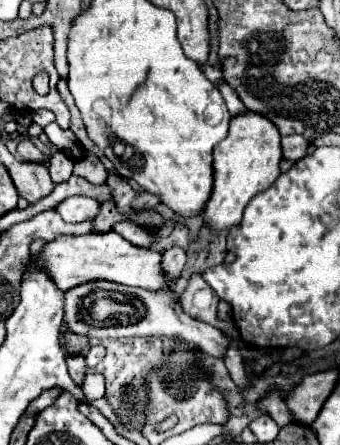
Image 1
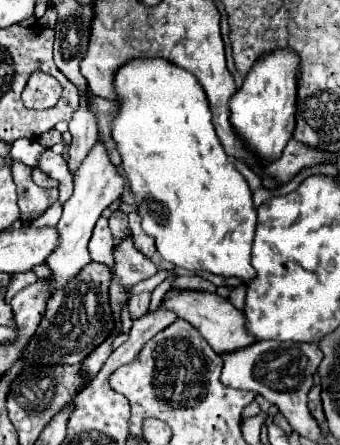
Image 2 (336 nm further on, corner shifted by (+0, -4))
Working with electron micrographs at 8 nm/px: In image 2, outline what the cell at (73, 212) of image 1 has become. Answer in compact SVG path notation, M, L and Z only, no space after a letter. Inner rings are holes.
M99 218L89 242L89 254L95 262L103 262L107 266L111 266L111 252L113 252L113 234L109 230L107 218Z

